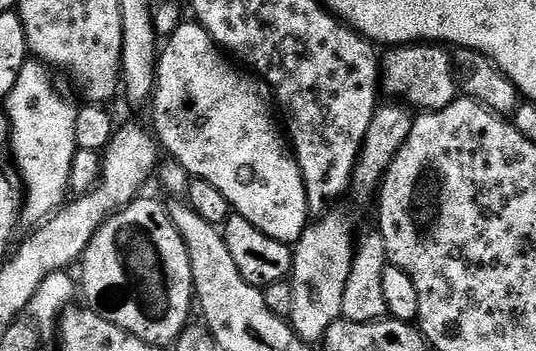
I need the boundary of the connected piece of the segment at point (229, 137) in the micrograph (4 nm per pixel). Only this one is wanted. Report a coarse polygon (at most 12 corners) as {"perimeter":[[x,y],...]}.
{"perimeter":[[184,20],[155,133],[236,214],[294,243],[311,213],[267,82]]}

